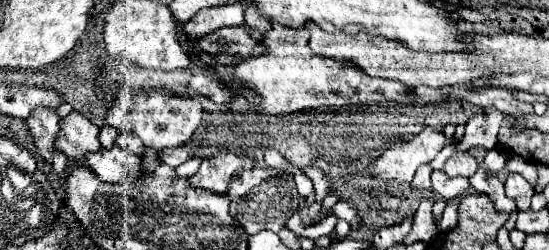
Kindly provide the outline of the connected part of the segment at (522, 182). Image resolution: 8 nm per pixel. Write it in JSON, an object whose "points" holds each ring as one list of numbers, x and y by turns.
{"points":[[509,174,505,180,505,194,517,202,517,210,529,210,533,188,523,176]]}

